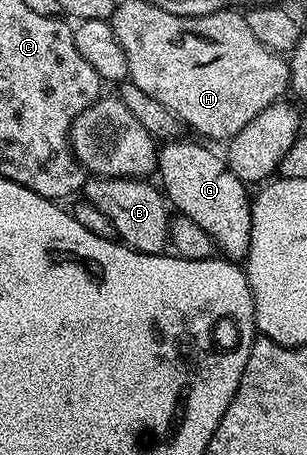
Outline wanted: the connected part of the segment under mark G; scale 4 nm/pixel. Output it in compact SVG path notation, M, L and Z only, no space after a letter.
M166 141L159 150L156 173L161 174L160 185L170 207L179 212L180 217L195 220L203 232L213 237L226 259L248 259L253 207L251 194L245 191L248 190L246 183L229 170L221 154L212 154L205 146L192 146L181 141Z

